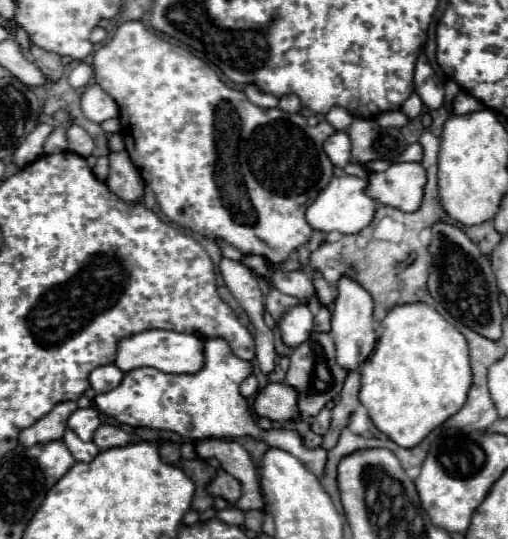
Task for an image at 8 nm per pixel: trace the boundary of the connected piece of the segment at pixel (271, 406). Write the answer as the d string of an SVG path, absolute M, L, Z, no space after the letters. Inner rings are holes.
M267 384L253 400L253 412L259 418L285 422L297 416L297 392L285 384Z

